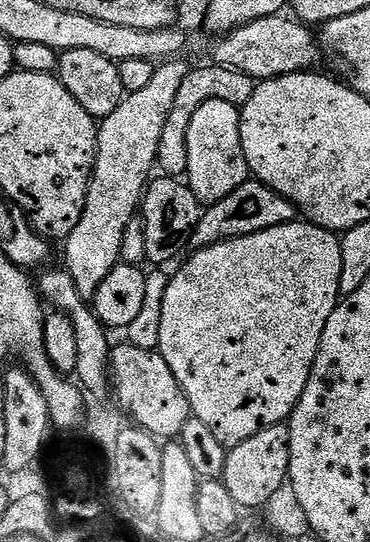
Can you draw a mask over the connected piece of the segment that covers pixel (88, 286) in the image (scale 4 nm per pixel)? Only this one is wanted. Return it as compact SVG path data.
M176 57L156 66L149 85L141 93L124 94L121 105L98 124L99 148L95 154L95 169L91 172L91 184L77 229L65 240L67 263L65 269L77 281L77 291L85 300L94 300L101 281L109 277L113 268L121 262L121 245L129 223L141 211L143 192L157 167L161 132L169 113L173 113L173 101L185 82L189 67Z

